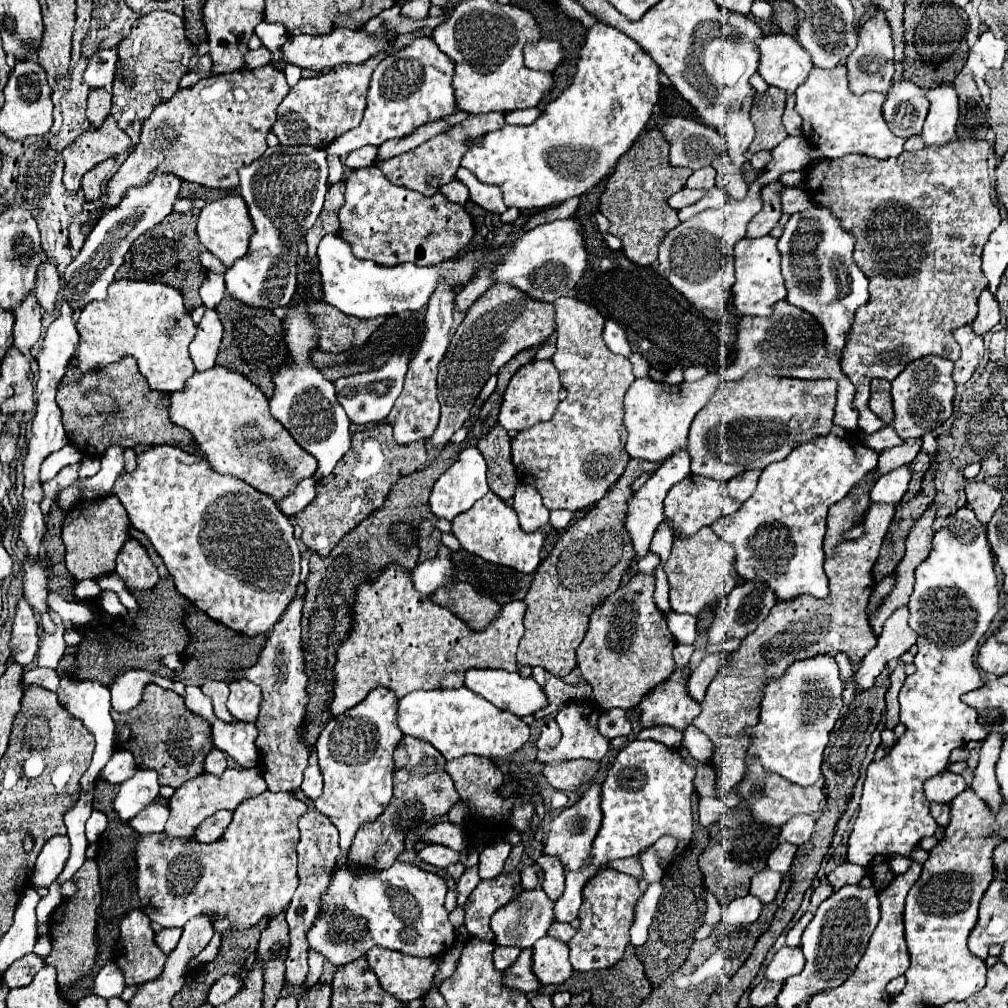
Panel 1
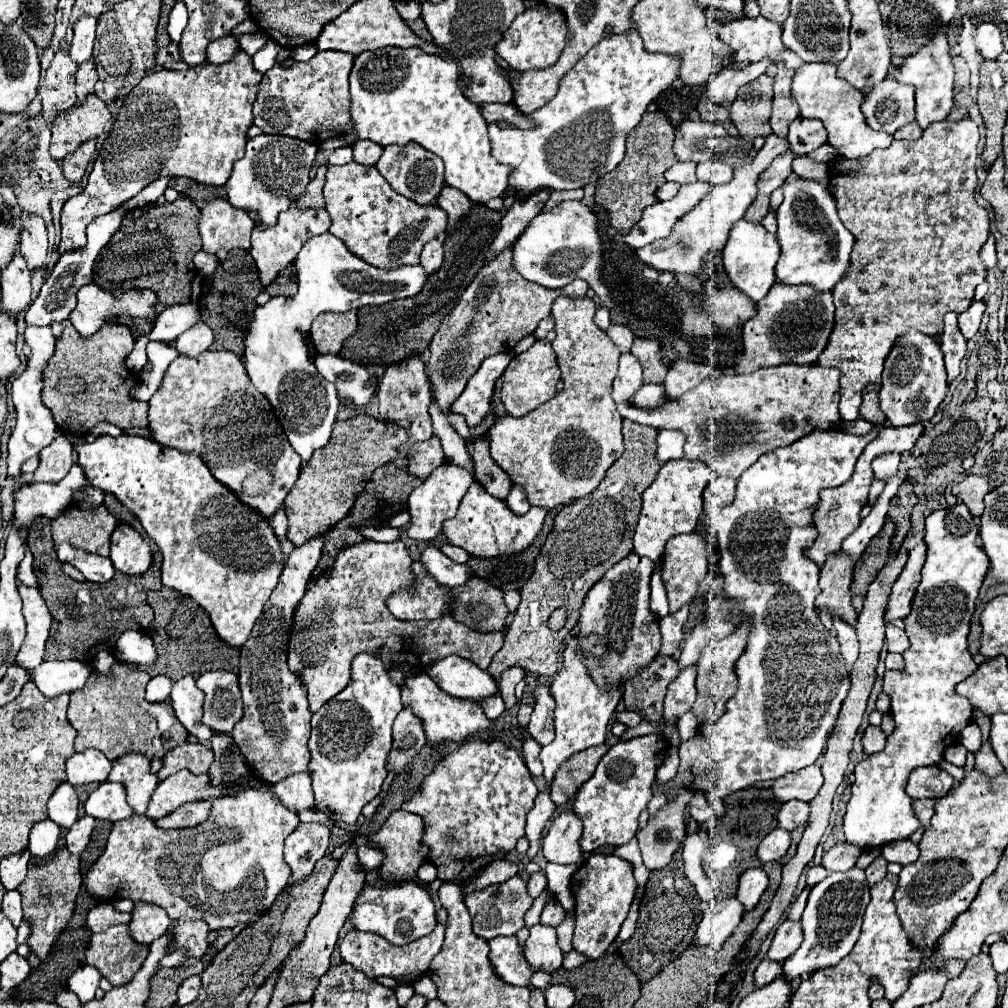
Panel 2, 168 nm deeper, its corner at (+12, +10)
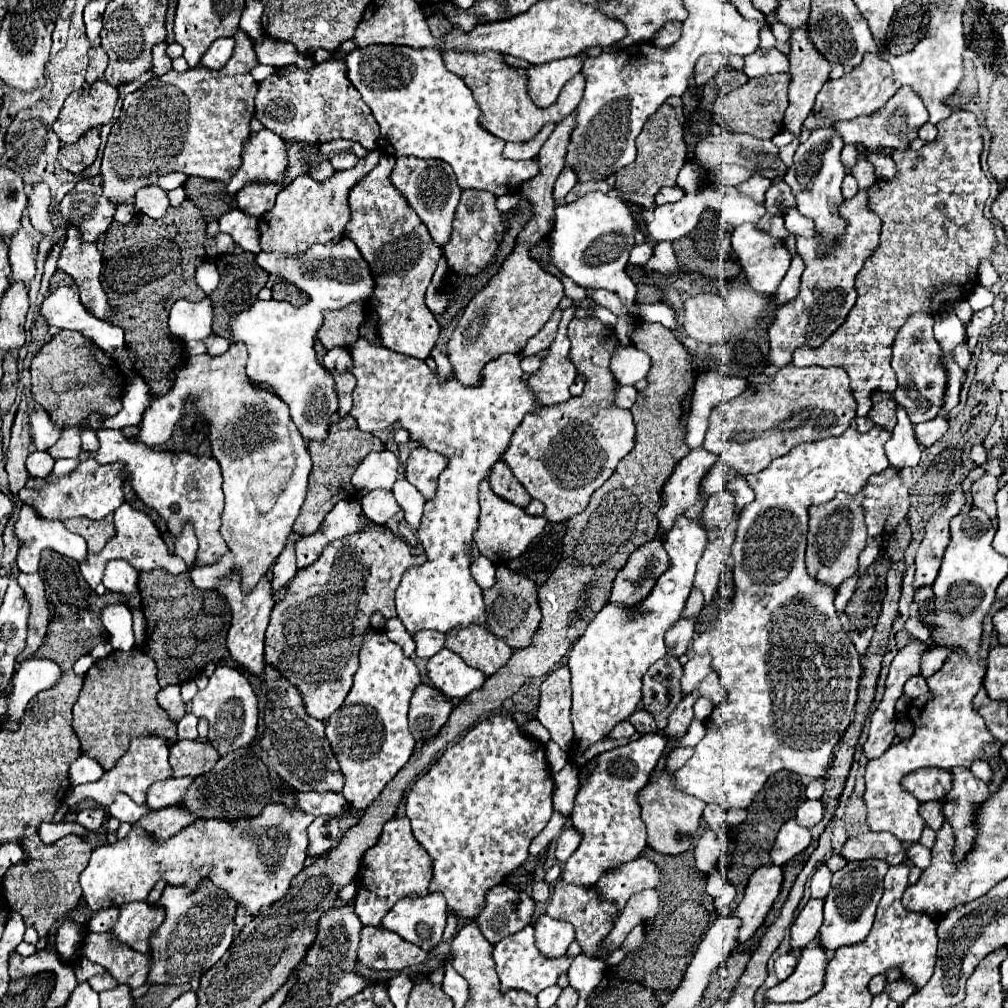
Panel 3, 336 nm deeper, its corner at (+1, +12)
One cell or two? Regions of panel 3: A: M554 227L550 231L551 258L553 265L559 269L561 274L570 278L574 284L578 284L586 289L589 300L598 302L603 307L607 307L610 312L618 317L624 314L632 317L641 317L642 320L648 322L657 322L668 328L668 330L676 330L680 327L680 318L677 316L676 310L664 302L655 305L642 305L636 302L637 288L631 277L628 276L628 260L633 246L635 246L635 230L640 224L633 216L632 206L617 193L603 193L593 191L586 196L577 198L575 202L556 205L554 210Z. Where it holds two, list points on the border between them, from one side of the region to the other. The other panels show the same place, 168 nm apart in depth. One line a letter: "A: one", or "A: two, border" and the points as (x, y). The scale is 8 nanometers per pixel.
A: two, border (587, 291), (598, 288), (613, 291), (622, 301), (628, 313)

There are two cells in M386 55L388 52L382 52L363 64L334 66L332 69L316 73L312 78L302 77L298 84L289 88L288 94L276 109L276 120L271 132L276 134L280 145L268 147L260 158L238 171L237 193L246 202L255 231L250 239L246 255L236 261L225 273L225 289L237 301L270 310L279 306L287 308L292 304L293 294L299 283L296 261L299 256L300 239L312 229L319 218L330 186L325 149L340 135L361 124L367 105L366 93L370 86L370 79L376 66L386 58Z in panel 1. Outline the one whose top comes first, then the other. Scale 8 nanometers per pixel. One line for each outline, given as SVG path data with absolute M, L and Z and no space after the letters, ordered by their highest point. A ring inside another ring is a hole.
M382 52L363 64L334 66L332 69L316 73L312 78L302 77L298 84L290 87L288 94L276 109L276 120L271 128L271 132L276 134L280 144L285 146L307 145L313 148L326 149L340 135L358 127L366 109L366 93L370 86L370 79L376 66L386 58L386 55L388 52Z
M307 145L268 147L260 158L254 160L249 166L244 166L238 171L238 195L246 202L248 214L254 234L250 239L249 250L243 258L236 261L225 273L225 289L237 301L245 305L274 310L279 306L289 307L292 304L293 294L299 283L297 274L298 246L303 238L312 229L325 201L330 183L327 152L325 149L313 148Z

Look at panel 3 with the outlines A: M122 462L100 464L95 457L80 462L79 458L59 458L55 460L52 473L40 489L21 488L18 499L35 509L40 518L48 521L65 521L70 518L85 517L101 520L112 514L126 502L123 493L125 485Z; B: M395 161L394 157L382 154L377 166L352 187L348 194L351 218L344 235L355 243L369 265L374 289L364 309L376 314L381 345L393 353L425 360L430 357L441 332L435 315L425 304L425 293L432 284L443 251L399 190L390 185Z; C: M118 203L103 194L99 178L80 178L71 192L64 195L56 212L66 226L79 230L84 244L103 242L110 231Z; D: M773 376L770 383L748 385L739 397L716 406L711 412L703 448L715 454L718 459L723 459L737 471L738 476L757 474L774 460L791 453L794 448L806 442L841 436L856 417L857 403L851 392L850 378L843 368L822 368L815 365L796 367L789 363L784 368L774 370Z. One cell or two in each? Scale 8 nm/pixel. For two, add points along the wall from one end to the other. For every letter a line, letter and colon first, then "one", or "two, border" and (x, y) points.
A: two, border (80, 462), (66, 473), (58, 476), (51, 473)
B: one
C: one
D: one

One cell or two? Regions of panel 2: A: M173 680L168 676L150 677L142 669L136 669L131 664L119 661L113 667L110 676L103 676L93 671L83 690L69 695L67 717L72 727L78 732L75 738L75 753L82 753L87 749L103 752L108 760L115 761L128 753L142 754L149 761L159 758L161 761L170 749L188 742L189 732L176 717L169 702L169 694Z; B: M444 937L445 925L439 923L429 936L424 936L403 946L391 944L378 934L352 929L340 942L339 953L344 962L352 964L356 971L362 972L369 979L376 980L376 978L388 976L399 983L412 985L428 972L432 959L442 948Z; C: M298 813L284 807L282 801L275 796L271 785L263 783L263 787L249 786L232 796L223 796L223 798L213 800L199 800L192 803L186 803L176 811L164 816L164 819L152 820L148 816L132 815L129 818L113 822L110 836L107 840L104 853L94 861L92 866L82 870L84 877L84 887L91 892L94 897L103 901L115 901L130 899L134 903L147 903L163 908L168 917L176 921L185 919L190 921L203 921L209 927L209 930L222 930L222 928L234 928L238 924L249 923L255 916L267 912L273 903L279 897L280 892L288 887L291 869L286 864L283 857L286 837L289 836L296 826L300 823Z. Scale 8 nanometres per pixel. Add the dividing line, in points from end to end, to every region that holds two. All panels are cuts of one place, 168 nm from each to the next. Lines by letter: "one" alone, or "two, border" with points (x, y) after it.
A: two, border (151, 677), (145, 685), (144, 696), (153, 702), (167, 700)
B: one
C: two, border (212, 800), (207, 818), (203, 822), (191, 827), (165, 828), (157, 824), (155, 820)

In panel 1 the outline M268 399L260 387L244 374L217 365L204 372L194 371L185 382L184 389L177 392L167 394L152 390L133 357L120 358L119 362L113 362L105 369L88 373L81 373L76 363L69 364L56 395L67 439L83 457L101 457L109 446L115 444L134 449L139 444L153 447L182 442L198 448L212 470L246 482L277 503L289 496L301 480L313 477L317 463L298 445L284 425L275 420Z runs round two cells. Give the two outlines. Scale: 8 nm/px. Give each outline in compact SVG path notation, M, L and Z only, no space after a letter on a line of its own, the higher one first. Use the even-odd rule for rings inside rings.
M133 357L120 358L105 369L81 373L76 363L69 364L57 390L56 401L62 412L67 439L83 457L101 457L112 445L125 449L142 446L184 443L195 445L192 434L170 421L170 394L149 388Z
M214 365L204 372L194 371L185 382L184 389L171 392L169 416L173 424L192 434L195 448L199 449L212 470L246 482L252 489L267 494L277 503L289 496L301 480L313 477L317 463L313 456L298 445L284 425L275 420L268 399L260 387L241 372Z

